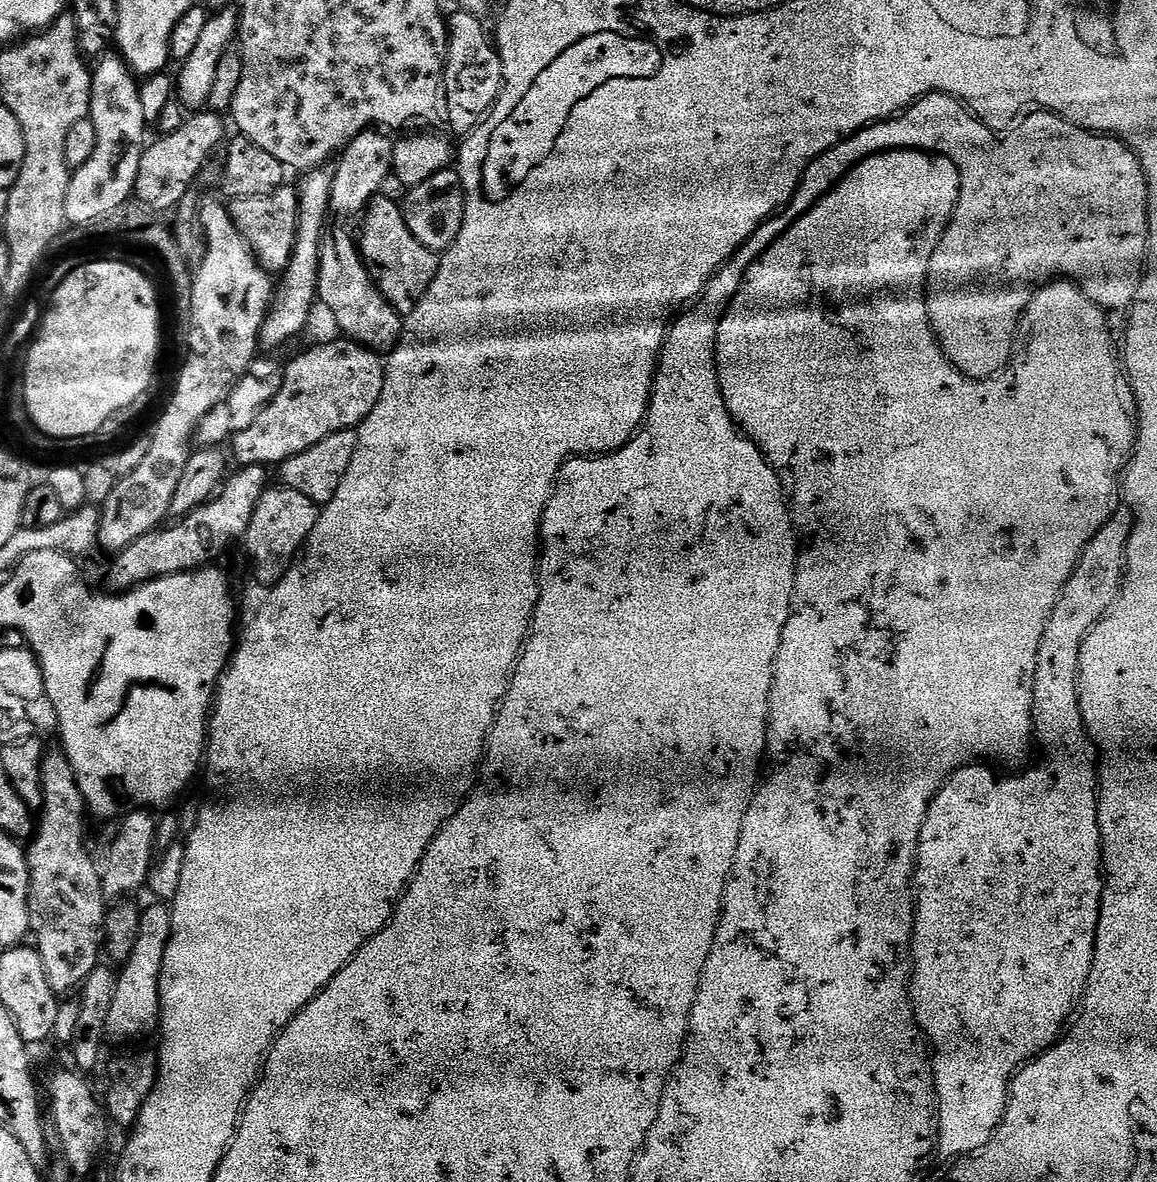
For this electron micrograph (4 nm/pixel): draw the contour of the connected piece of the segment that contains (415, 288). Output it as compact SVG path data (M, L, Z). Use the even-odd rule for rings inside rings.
M377 194L362 213L364 225L358 228L360 254L388 303L393 304L397 312L407 314L416 309L430 282L434 282L440 268L440 256L416 240L406 224L403 207L384 195Z

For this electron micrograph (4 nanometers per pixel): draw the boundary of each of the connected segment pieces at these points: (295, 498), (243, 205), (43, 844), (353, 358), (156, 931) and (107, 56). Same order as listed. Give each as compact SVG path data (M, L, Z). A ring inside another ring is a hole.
M268 486L265 489L250 520L247 535L242 540L242 544L248 547L252 572L257 582L267 586L275 586L296 563L304 545L309 543L316 531L316 523L322 511L321 505L306 498L306 494L298 494L298 490L283 486L275 487Z
M285 186L261 196L237 196L228 204L234 226L250 246L256 261L269 274L283 273L294 254L298 234L298 194L296 188Z
M63 750L45 751L42 762L42 820L44 825L35 829L27 845L28 873L30 874L30 894L28 895L28 913L30 914L31 939L45 963L46 978L57 994L72 994L84 987L86 978L101 963L104 944L104 919L106 901L98 878L96 861L84 845L84 819L89 819L90 809L84 803L84 795L78 786L76 771L70 766L68 756Z
M348 338L340 339L294 357L288 369L283 369L277 396L261 409L246 430L230 440L230 452L236 455L237 465L278 466L286 458L310 450L322 438L330 438L330 434L347 428L359 429L374 410L378 398L382 398L386 364L372 348Z
M154 902L141 911L140 931L133 954L123 965L117 977L114 1003L106 1018L106 1038L112 1043L124 1044L136 1040L159 1025L160 1017L160 976L162 962L172 933L172 912L164 902Z
M109 50L95 61L88 115L98 134L98 146L94 146L94 154L90 154L86 166L78 166L70 178L70 190L66 190L69 225L94 222L94 218L102 218L102 214L110 214L122 202L133 199L138 166L142 166L146 147L144 135L150 130L139 96L140 84L123 56Z

